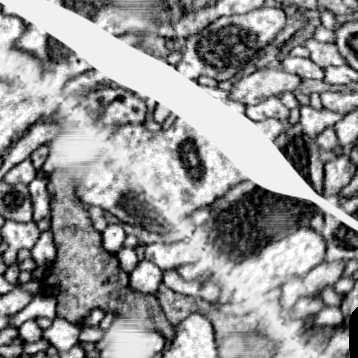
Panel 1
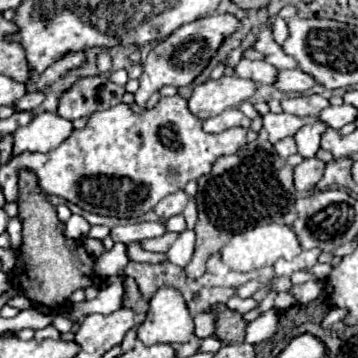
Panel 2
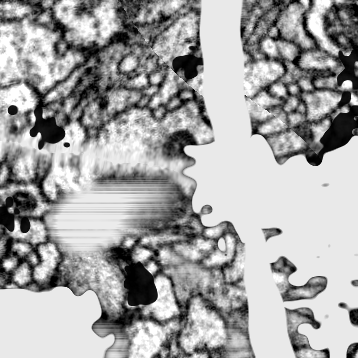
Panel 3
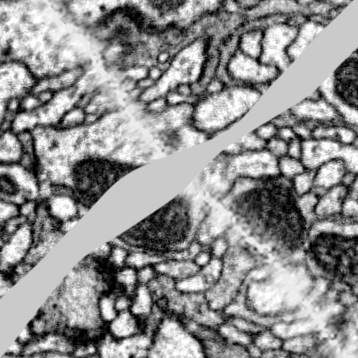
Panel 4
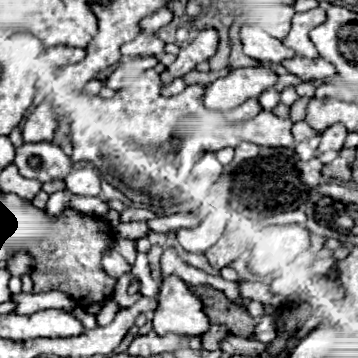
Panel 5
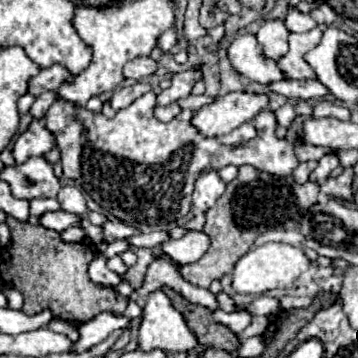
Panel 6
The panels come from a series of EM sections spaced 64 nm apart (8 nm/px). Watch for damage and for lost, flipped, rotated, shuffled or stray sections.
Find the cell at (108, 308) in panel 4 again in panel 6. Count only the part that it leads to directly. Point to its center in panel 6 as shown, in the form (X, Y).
(98, 272)

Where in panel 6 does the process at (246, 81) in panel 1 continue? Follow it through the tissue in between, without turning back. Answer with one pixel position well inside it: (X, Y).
(228, 113)

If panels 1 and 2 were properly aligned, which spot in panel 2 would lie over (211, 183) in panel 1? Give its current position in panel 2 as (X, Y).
(198, 159)

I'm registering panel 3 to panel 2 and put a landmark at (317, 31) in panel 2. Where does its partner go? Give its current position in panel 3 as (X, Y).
(342, 11)

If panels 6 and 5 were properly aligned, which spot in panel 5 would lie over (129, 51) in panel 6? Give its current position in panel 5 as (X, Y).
(131, 27)

